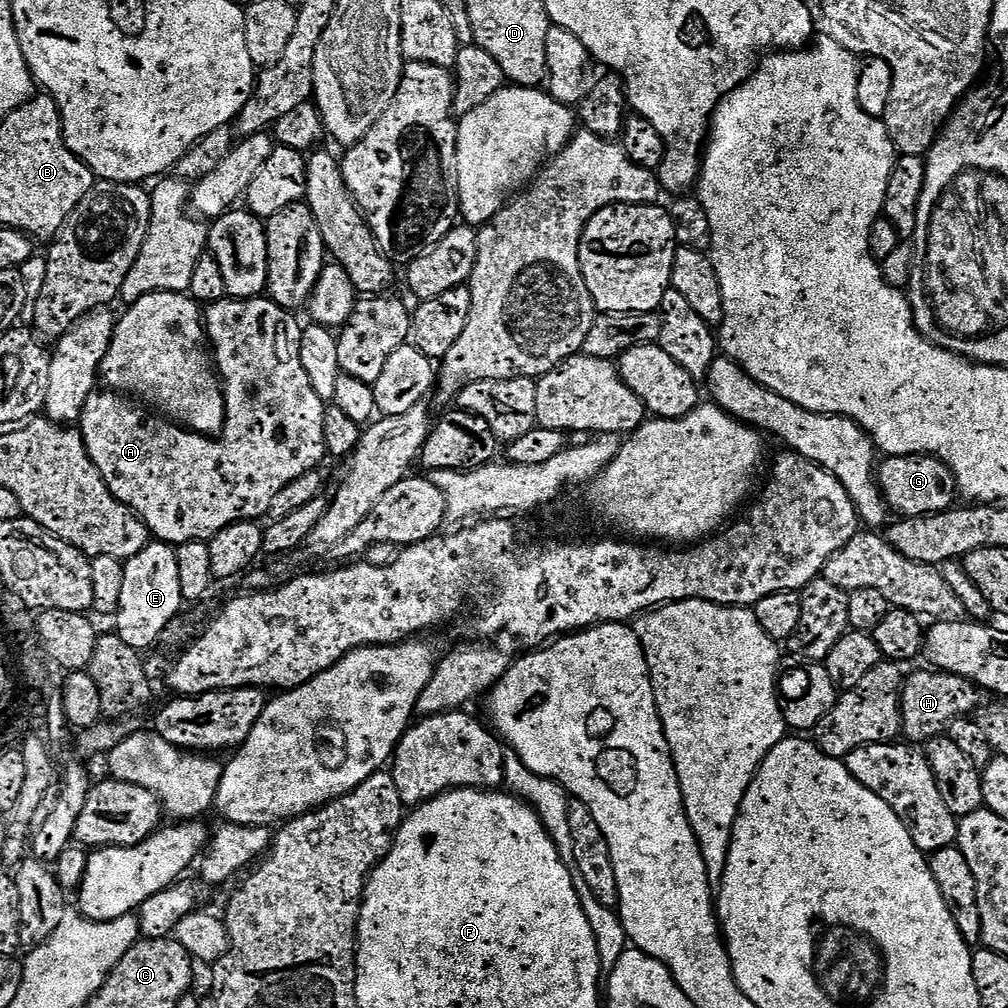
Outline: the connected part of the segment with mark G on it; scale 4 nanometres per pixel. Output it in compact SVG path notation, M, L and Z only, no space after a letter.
M884 456L878 464L878 483L889 509L901 517L938 514L958 500L954 474L937 456Z

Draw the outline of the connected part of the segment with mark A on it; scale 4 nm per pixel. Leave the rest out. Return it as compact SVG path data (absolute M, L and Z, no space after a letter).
M225 298L217 300L215 304L207 305L206 331L211 347L218 357L218 368L222 373L222 383L224 385L224 431L215 438L203 436L201 432L191 431L163 415L149 410L143 403L111 390L97 390L86 402L84 413L78 421L78 430L84 435L84 445L94 462L94 466L98 466L98 470L104 475L104 481L110 490L110 494L114 494L114 498L118 498L126 507L131 508L143 520L149 533L157 541L173 546L179 546L191 540L207 542L212 539L214 534L218 534L218 530L226 530L226 526L230 526L234 522L239 520L259 521L260 516L273 511L274 498L278 498L278 494L282 494L282 490L286 490L286 486L290 486L296 478L302 478L308 472L317 471L321 467L320 463L326 460L328 450L326 434L324 433L326 401L316 393L310 382L310 374L306 374L306 366L302 366L304 328L292 316L295 315L289 309L283 308L281 304L276 304L270 298L253 298L250 300Z

